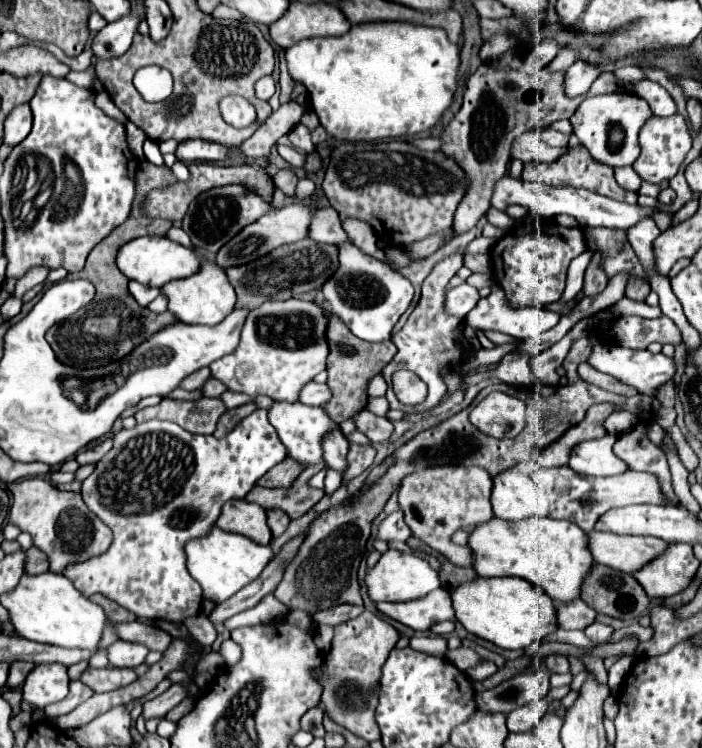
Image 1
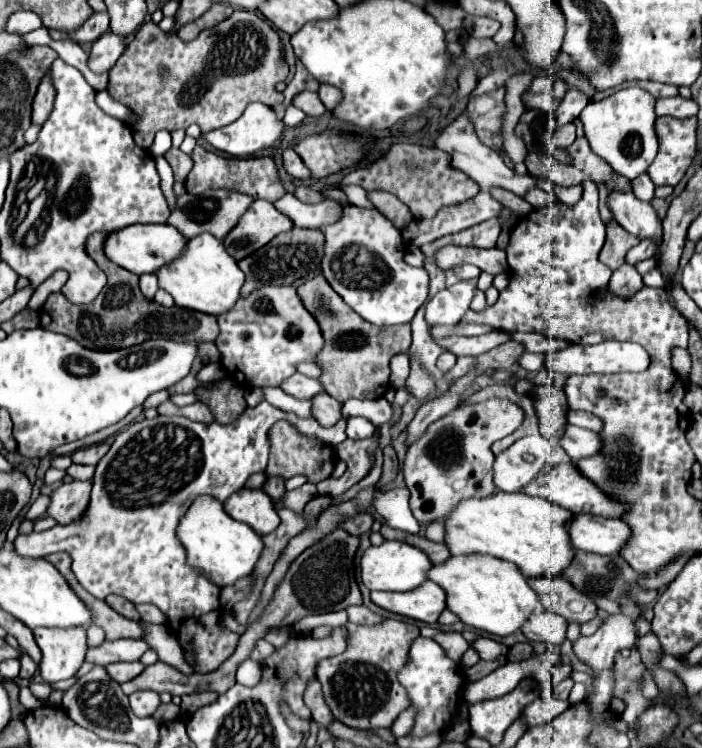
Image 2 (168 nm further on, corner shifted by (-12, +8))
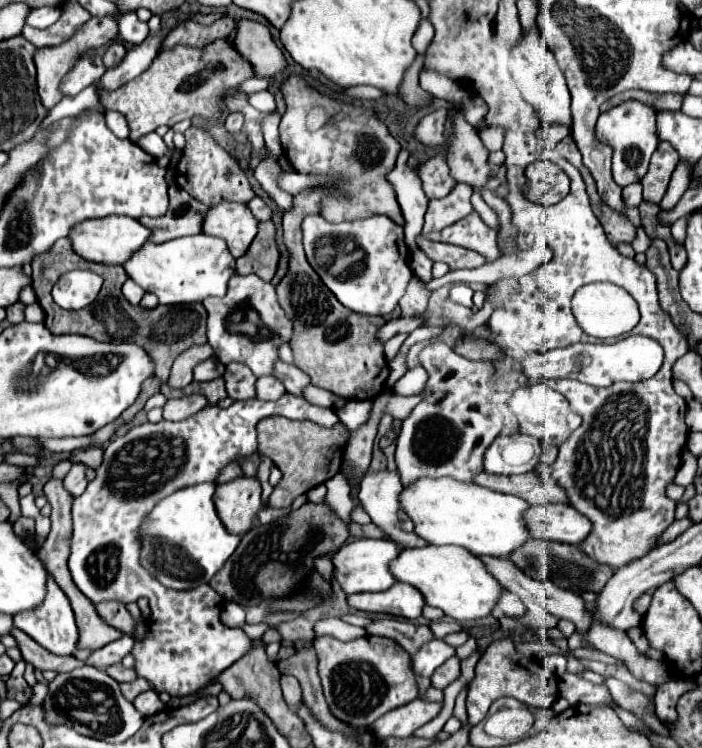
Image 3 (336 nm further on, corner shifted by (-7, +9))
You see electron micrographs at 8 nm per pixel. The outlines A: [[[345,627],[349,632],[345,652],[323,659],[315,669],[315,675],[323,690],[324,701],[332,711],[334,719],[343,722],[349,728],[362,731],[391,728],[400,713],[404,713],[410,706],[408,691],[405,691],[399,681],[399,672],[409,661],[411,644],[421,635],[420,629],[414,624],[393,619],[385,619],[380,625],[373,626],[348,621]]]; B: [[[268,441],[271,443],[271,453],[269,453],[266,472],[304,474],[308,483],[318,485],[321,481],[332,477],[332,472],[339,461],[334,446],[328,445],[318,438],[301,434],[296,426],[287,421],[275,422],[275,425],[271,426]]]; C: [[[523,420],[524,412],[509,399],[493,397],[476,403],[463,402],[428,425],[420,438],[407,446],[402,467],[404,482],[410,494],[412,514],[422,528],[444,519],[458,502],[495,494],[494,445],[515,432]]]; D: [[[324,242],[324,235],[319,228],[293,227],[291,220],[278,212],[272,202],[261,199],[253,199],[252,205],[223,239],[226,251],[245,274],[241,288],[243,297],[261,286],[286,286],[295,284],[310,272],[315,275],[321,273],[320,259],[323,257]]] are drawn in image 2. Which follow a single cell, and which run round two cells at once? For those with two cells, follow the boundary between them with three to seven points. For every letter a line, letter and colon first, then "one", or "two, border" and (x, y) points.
A: one
B: one
C: one
D: two, border (293, 227), (277, 233), (266, 244), (237, 261)

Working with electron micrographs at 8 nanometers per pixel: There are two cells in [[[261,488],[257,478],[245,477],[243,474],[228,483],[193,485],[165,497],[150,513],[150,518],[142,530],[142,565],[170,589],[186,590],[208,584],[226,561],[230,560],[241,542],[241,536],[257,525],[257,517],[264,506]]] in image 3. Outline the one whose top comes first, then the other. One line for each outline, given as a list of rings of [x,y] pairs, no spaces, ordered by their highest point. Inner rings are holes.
[[[244,474],[228,483],[216,484],[213,502],[229,533],[243,536],[257,525],[257,517],[264,506],[261,488],[257,478]]]
[[[202,483],[165,497],[150,513],[142,530],[142,565],[170,589],[208,584],[241,542],[241,535],[229,533],[221,522],[213,502],[215,491],[216,484]]]

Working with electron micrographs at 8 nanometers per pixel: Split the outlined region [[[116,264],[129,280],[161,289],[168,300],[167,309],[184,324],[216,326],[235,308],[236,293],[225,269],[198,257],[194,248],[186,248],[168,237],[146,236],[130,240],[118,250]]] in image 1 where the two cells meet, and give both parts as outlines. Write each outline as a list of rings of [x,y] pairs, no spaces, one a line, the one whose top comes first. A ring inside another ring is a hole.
[[[146,236],[130,240],[118,250],[116,264],[129,280],[136,280],[154,288],[163,288],[168,282],[188,278],[200,271],[201,259],[195,249],[173,242],[168,237]]]
[[[201,259],[200,271],[188,278],[173,280],[161,288],[168,300],[167,309],[177,321],[190,325],[216,326],[232,313],[237,302],[236,293],[227,278],[225,269],[208,259]]]

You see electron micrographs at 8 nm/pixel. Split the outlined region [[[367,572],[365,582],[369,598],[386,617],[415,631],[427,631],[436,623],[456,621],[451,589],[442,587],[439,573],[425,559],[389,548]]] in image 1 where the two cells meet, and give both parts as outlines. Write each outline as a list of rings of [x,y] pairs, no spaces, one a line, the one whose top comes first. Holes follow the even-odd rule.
[[[389,548],[386,553],[381,554],[378,563],[367,570],[365,582],[369,598],[377,602],[407,602],[424,598],[433,590],[442,587],[438,572],[434,571],[430,564],[423,558],[413,553],[404,554],[394,548]]]
[[[443,587],[424,598],[407,602],[377,602],[375,606],[381,614],[415,631],[427,631],[436,623],[456,621],[451,589]]]

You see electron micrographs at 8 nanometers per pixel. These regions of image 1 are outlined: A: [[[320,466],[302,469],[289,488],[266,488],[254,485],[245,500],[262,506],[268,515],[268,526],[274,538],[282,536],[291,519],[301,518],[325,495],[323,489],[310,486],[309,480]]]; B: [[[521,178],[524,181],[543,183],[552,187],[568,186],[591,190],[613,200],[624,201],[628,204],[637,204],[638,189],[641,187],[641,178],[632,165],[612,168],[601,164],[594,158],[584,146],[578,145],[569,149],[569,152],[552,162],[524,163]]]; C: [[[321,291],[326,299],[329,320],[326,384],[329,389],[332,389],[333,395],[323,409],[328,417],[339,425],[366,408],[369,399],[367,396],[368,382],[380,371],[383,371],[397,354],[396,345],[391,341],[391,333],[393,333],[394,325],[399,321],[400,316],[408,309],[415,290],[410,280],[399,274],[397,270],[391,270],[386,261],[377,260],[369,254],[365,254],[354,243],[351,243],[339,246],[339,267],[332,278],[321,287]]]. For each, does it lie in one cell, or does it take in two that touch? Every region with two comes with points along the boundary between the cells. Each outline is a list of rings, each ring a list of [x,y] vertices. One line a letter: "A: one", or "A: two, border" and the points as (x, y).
A: two, border (267, 511), (271, 508), (281, 509), (290, 519)
B: two, border (613, 168), (614, 179), (625, 189), (636, 191)
C: two, border (328, 309), (361, 339), (371, 342), (390, 339)

